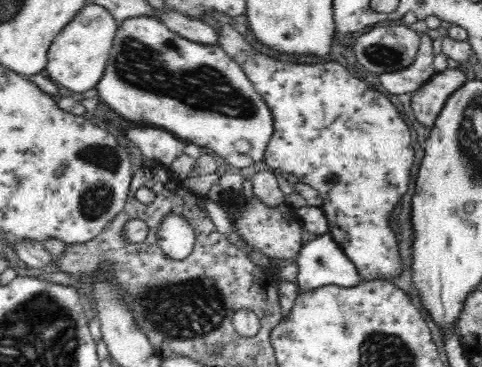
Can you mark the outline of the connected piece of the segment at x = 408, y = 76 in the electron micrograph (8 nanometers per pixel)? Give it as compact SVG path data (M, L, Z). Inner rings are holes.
M422 32L420 34L421 44L416 60L412 66L400 70L400 72L383 72L378 80L384 88L384 92L401 97L402 94L416 92L432 75L436 74L434 70L434 50L432 47L432 38L430 34Z

